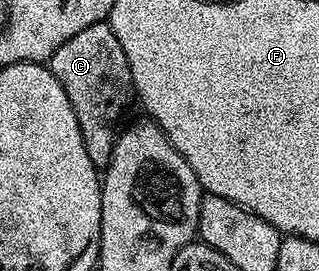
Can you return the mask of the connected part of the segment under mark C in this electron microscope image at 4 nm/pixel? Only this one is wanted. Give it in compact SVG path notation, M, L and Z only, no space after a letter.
M107 20L94 23L86 27L86 31L78 31L78 35L66 39L66 43L54 51L50 68L58 83L62 83L62 91L66 91L70 107L74 107L74 115L78 115L86 155L90 155L97 167L107 166L116 146L116 124L123 119L128 104L134 101L130 63L126 51L122 51L122 43L118 43L118 35L114 35Z

